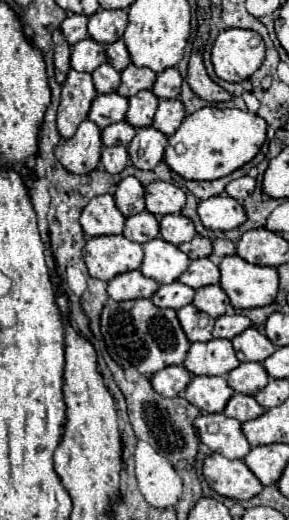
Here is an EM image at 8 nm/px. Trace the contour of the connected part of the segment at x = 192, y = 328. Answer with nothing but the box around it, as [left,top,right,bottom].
[177,305,215,343]

